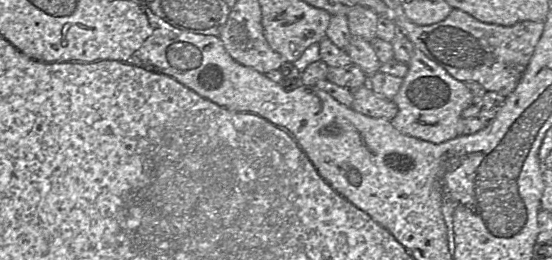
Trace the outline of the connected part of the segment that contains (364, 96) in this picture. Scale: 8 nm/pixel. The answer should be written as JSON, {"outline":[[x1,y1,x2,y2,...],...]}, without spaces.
{"outline":[[363,85,353,91,351,108,358,113,372,118,392,120,398,107,393,100,376,94,368,85]]}

